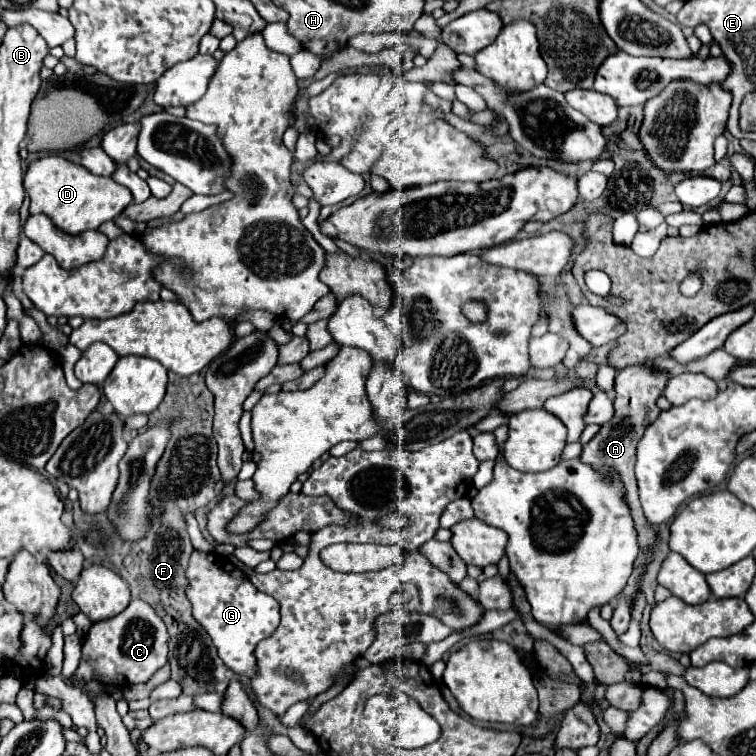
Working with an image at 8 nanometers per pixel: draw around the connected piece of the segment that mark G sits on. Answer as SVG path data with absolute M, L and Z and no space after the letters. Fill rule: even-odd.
M192 551L186 579L186 597L190 599L192 615L212 637L212 643L216 645L218 655L226 667L248 679L256 677L258 665L254 661L254 650L259 641L272 635L280 624L279 603L270 595L258 591L244 575L244 571L238 569L228 557L214 551Z

